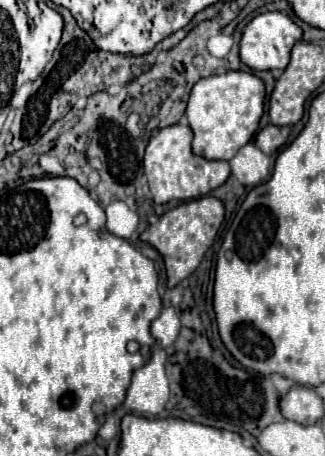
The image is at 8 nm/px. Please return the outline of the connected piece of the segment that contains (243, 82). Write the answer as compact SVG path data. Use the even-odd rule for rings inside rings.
M230 70L198 80L192 86L186 108L186 116L194 132L192 152L208 160L230 160L240 146L254 138L264 112L264 96L264 82L258 76L242 70Z

